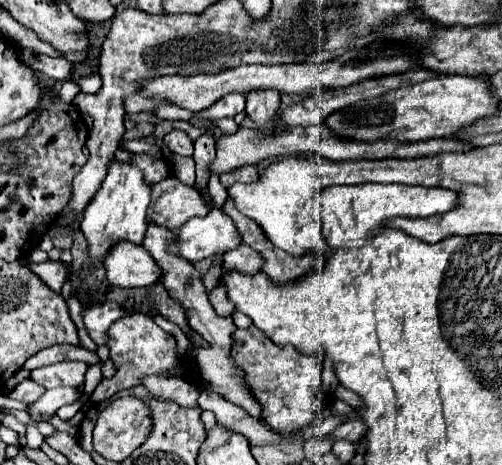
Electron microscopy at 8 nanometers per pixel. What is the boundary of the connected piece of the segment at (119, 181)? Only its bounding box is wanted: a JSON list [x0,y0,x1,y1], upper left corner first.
[81,160,151,264]

